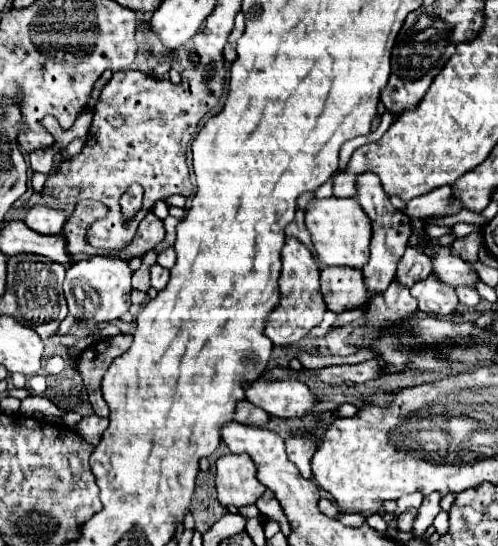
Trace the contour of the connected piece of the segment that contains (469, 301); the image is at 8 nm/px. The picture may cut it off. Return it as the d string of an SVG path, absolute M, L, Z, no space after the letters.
M466 287L466 289L456 289L456 295L458 295L458 299L462 301L462 303L466 303L466 305L476 305L478 301L480 301L480 295L475 288Z

